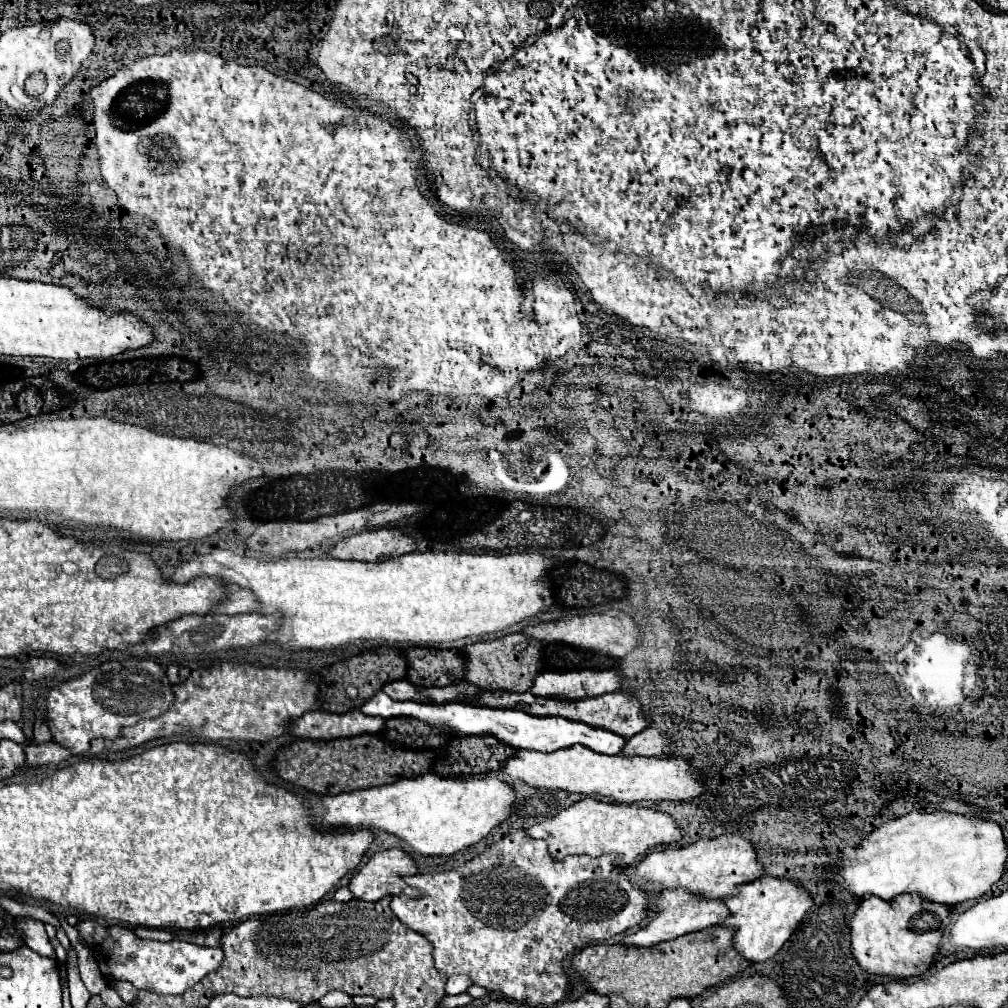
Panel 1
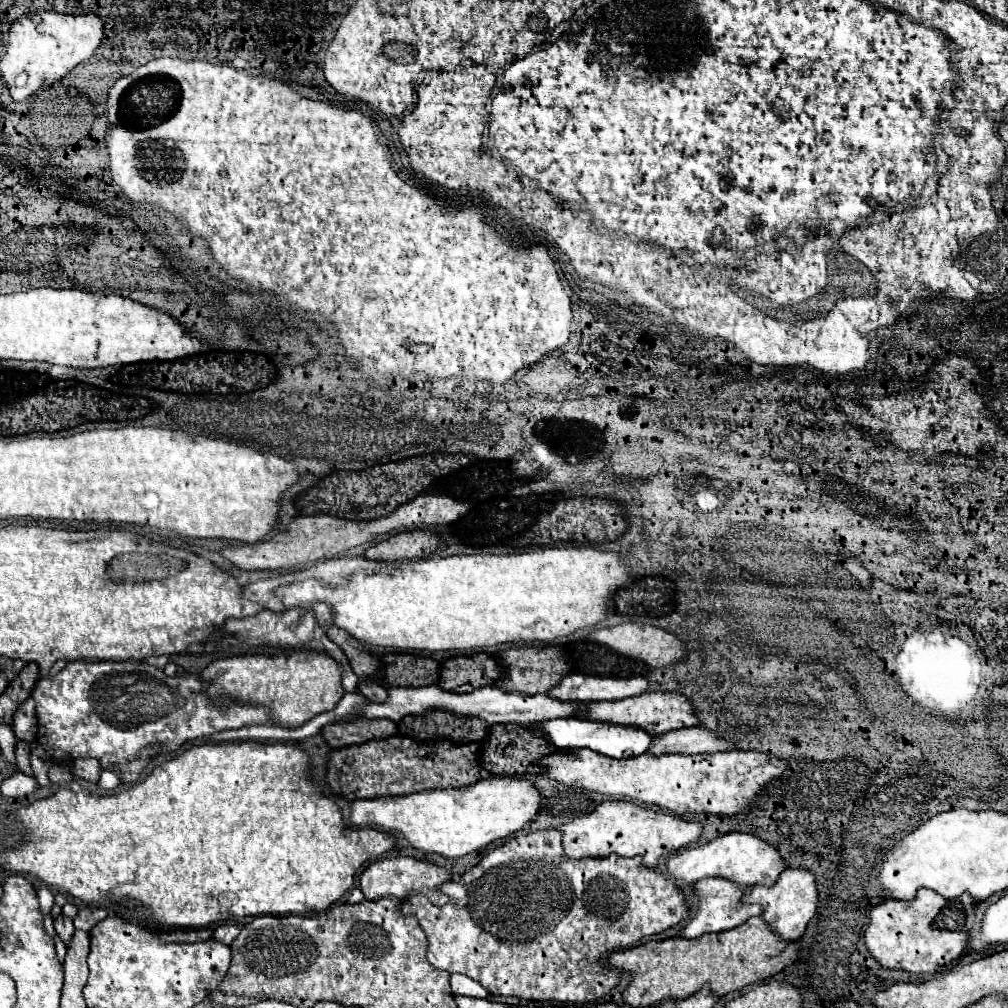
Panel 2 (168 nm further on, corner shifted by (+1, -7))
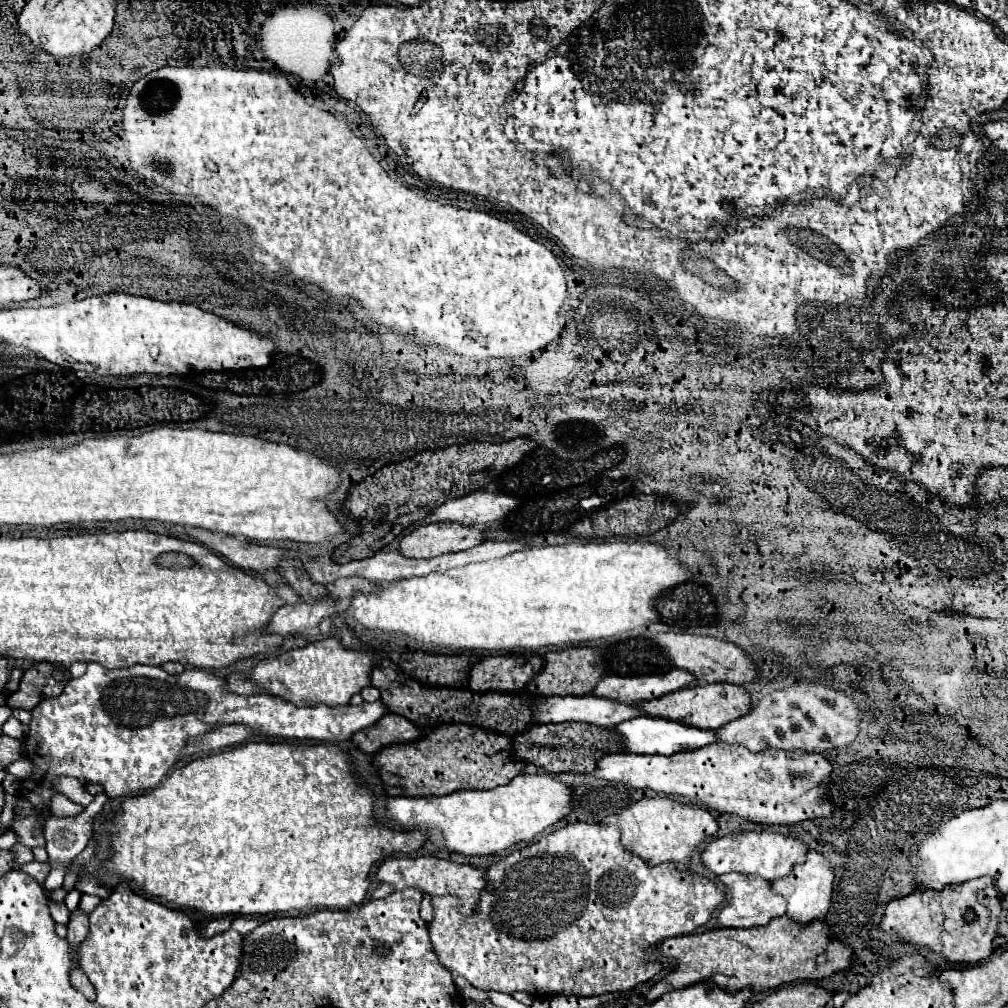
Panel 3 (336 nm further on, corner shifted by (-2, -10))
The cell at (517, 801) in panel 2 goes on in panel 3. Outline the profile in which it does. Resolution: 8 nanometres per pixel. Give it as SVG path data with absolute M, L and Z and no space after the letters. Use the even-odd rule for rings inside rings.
M520 774L510 784L498 786L492 790L460 790L452 792L448 796L398 796L388 800L386 816L394 822L398 822L404 828L426 828L426 830L440 830L446 840L446 848L450 852L460 852L464 856L484 856L484 854L498 854L518 842L532 840L540 832L544 832L548 826L554 826L558 820L570 814L572 810L572 798L574 790L566 786L562 780L550 776L550 774Z

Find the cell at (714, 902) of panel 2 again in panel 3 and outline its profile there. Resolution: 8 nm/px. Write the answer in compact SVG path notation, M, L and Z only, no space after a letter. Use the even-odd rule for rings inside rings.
M728 872L720 876L720 882L726 884L726 890L730 894L730 904L726 904L720 910L718 922L720 926L726 928L754 928L754 926L766 926L772 918L786 914L786 902L784 898L780 898L780 894L776 894L770 886L770 882L766 882L760 876L746 876L746 874L736 874L736 872Z

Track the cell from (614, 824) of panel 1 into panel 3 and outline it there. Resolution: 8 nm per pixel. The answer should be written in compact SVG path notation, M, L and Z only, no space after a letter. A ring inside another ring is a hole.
M644 798L620 814L608 816L602 824L614 824L622 832L622 844L626 850L638 854L648 864L658 866L664 862L682 864L682 870L688 866L694 850L710 836L718 832L716 818L694 804L682 804L672 798Z

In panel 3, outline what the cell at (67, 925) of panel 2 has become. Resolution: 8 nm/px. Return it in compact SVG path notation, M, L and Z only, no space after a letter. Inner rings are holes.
M50 900L50 914L52 914L52 918L54 918L56 922L60 922L60 924L68 924L70 910L66 908L64 902L54 902L54 900Z

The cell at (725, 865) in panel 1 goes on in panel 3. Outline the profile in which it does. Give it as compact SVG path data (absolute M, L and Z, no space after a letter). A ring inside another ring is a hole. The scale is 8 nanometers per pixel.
M740 832L740 834L730 834L716 838L708 844L708 848L702 854L704 866L712 874L726 874L726 872L740 872L740 874L758 874L768 882L774 882L778 878L784 878L790 874L792 866L798 862L804 862L808 852L808 846L794 838L794 836L784 836L780 832Z

